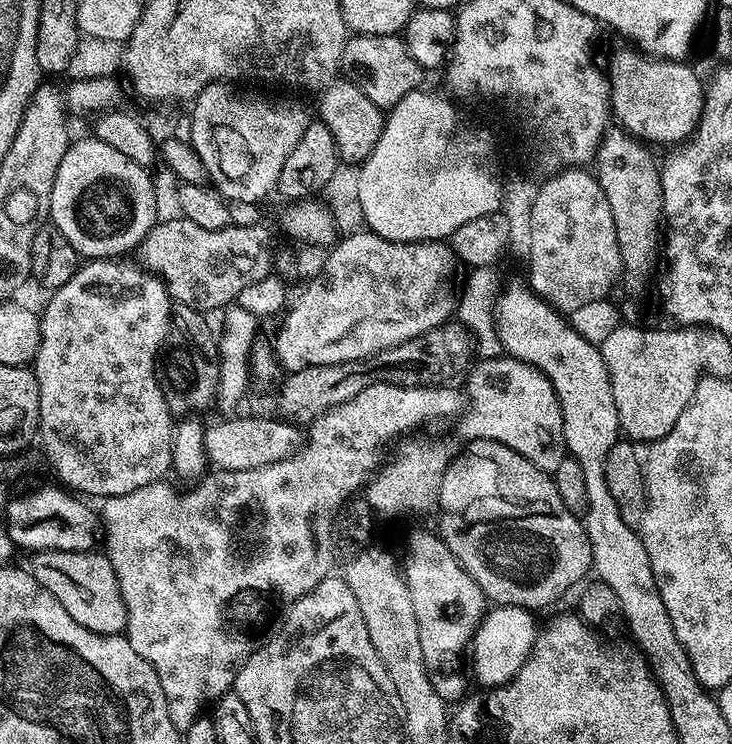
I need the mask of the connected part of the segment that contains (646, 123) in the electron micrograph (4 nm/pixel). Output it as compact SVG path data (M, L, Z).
M631 51L614 53L612 68L610 67L612 111L615 119L620 119L617 120L619 127L652 146L655 144L676 146L687 141L695 133L696 127L700 125L700 116L704 113L705 85L702 82L700 85L695 70L688 65L688 62L657 60L651 56L645 56L639 51Z

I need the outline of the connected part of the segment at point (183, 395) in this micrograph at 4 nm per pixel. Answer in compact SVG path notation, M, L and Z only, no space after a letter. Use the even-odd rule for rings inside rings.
M176 304L164 344L156 357L156 381L166 398L166 406L176 418L195 417L200 414L196 412L211 409L216 402L220 377L218 340L214 328L204 320L207 320L205 313L185 304Z

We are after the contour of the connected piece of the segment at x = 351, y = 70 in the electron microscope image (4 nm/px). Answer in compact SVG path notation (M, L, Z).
M359 34L349 35L340 70L343 79L356 84L382 110L392 109L396 103L401 102L411 92L417 91L426 76L425 69L414 62L410 50L404 45L399 35L394 36L361 36Z

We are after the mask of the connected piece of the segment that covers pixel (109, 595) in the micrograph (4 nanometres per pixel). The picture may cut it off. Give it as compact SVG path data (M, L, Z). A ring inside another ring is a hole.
M48 550L32 552L30 571L35 578L62 606L74 622L86 626L86 630L101 632L103 636L121 635L128 627L128 615L122 602L118 580L108 557L99 551L67 552L66 550Z

